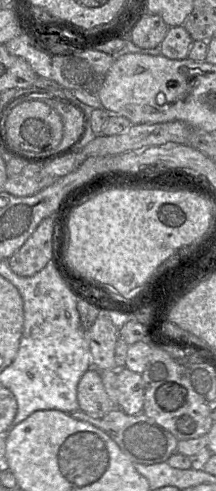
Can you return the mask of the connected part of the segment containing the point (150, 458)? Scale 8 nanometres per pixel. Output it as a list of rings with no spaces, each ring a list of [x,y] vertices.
[[[113,408],[106,415],[98,418],[91,417],[80,409],[75,412],[68,412],[68,414],[106,432],[133,463],[155,464],[166,462],[176,452],[179,440],[144,413],[128,415],[120,408]]]

